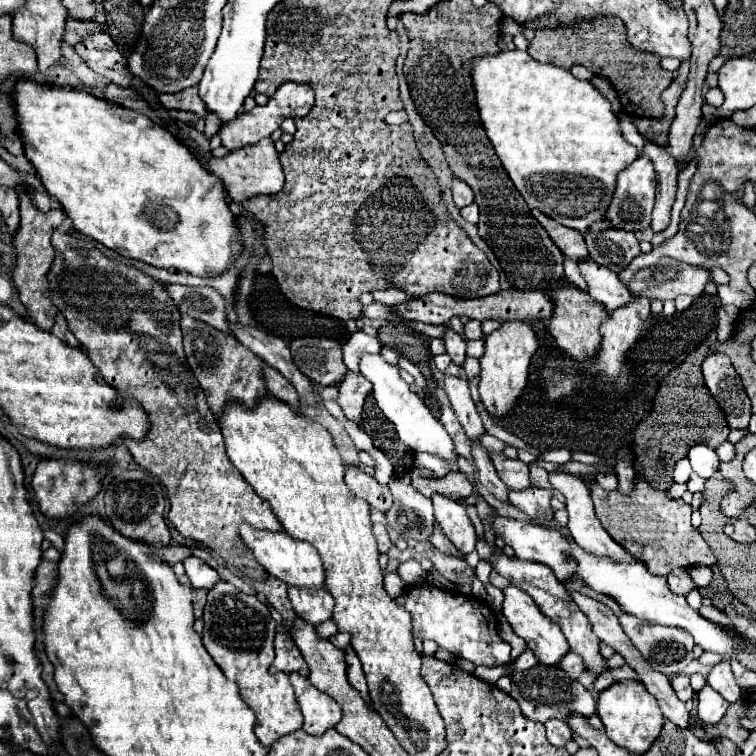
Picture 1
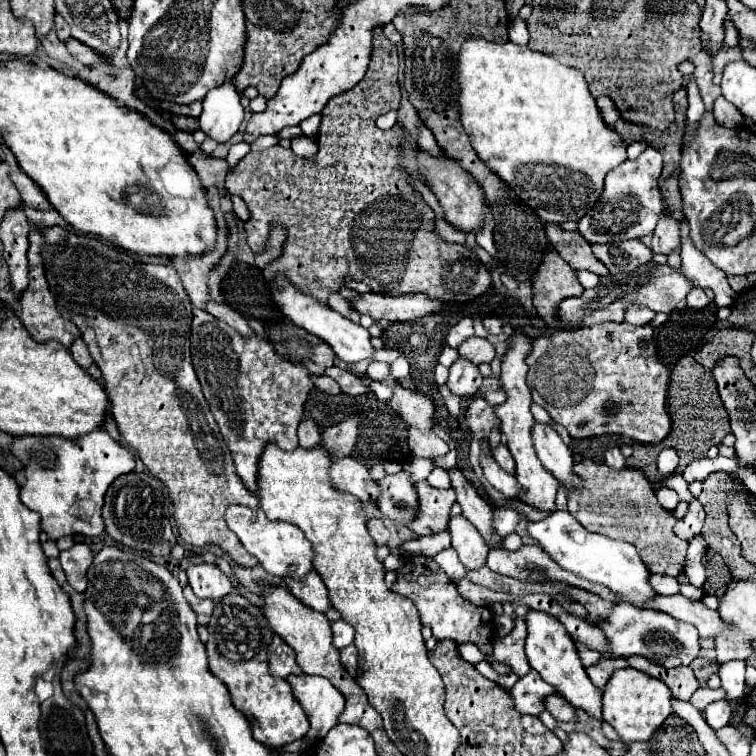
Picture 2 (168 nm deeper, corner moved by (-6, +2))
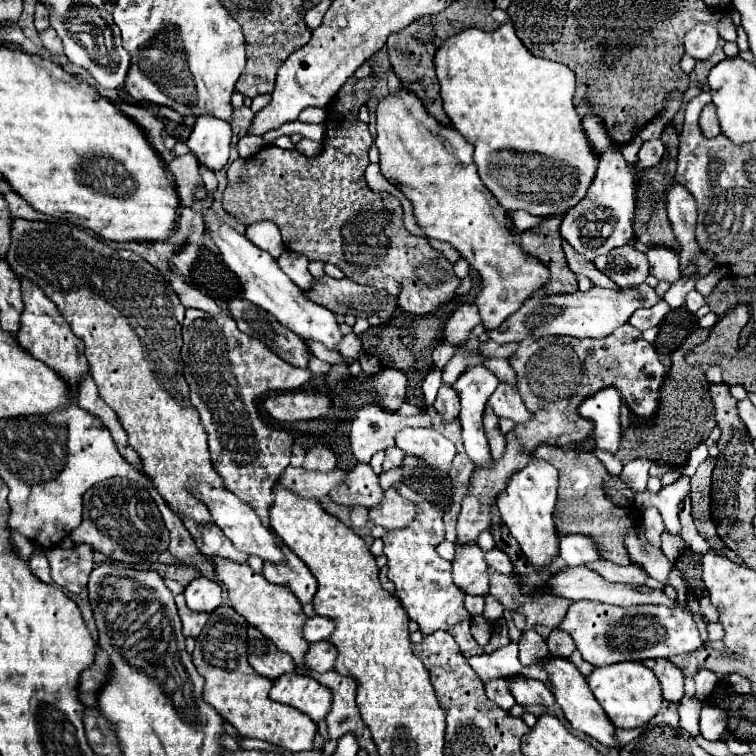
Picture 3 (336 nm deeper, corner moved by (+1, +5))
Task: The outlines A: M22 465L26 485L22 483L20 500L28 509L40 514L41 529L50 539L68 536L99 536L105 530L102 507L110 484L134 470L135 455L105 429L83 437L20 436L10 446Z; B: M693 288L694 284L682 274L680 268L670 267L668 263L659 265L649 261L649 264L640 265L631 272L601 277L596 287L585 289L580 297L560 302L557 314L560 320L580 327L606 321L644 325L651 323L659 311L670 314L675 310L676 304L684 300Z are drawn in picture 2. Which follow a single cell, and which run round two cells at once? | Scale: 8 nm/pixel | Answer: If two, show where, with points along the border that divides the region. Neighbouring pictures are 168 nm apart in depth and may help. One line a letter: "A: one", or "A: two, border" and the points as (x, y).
A: one
B: two, border (656, 312), (642, 304), (633, 303), (623, 311), (623, 321)

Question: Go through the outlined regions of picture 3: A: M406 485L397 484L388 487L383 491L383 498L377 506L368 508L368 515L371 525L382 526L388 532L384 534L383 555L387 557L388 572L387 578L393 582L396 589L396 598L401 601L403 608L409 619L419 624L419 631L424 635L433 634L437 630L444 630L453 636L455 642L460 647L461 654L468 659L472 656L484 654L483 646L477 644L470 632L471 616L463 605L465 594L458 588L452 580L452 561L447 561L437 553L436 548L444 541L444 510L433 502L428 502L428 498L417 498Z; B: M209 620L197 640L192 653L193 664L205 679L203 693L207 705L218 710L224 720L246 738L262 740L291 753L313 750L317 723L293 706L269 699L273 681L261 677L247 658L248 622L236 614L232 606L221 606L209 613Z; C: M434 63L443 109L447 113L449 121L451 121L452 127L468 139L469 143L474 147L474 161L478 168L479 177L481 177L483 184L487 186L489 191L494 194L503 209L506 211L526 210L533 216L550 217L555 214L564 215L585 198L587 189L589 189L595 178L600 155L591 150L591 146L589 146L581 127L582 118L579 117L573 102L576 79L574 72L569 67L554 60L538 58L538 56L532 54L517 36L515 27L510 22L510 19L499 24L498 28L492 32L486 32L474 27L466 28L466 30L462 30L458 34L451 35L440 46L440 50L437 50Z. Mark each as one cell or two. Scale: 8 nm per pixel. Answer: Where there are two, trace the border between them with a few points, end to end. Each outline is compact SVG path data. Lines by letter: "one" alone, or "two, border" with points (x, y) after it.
A: two, border (397, 486), (397, 491), (416, 507), (415, 516), (407, 525), (388, 530)
B: one
C: one

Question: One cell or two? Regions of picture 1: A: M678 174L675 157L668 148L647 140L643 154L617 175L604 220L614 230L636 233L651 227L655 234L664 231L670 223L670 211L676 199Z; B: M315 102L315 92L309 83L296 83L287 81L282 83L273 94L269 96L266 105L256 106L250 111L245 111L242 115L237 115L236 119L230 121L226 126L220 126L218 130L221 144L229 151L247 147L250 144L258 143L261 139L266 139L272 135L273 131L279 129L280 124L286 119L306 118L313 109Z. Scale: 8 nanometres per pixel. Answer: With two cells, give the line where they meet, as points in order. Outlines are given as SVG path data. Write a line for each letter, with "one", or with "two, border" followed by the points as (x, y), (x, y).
A: two, border (643, 154), (646, 154), (653, 164), (656, 179), (654, 203), (650, 214), (650, 226)
B: one

